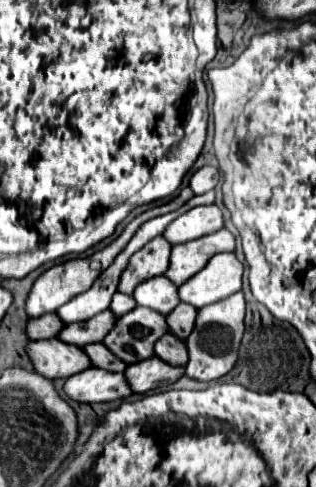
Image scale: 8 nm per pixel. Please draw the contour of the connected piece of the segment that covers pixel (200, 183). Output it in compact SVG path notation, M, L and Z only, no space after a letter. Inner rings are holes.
M203 166L191 176L189 188L193 190L193 194L205 194L207 190L213 190L217 182L219 182L219 170L213 166Z

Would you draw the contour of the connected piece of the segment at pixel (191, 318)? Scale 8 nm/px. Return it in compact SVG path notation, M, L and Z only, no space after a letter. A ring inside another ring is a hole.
M179 304L173 312L169 312L165 316L167 320L167 328L169 328L169 334L173 334L175 338L179 340L185 340L191 330L193 330L193 324L195 324L195 316L197 316L197 310L189 304Z

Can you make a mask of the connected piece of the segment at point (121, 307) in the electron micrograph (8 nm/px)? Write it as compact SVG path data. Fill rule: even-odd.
M115 292L113 300L111 300L111 304L109 304L109 310L111 310L115 316L123 316L123 314L127 314L127 312L133 310L133 308L135 308L135 300L133 300L131 296L127 296L127 294L121 294L121 292Z

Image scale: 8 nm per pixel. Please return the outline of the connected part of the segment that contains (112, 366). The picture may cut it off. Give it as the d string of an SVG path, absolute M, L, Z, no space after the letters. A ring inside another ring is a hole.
M87 344L81 350L89 356L91 366L95 366L95 368L103 368L109 372L123 372L127 368L127 364L121 362L117 356L113 356L103 344Z

